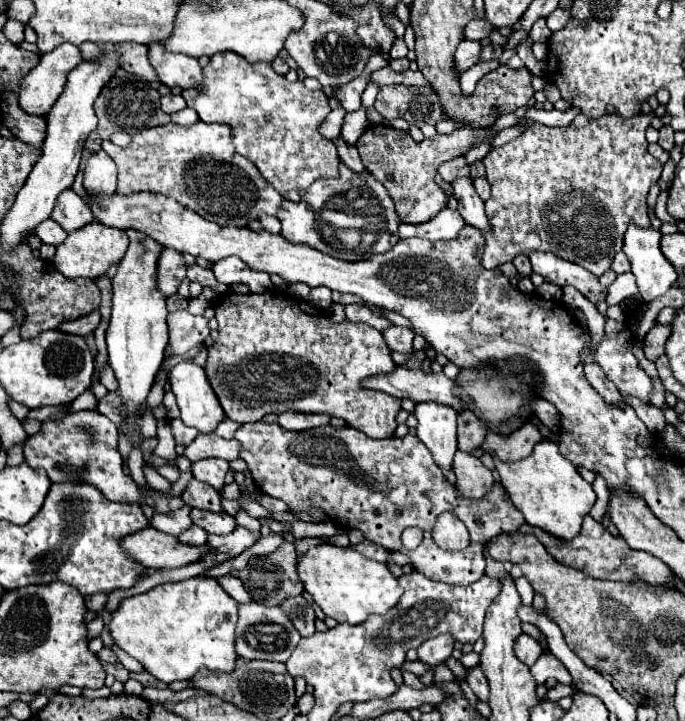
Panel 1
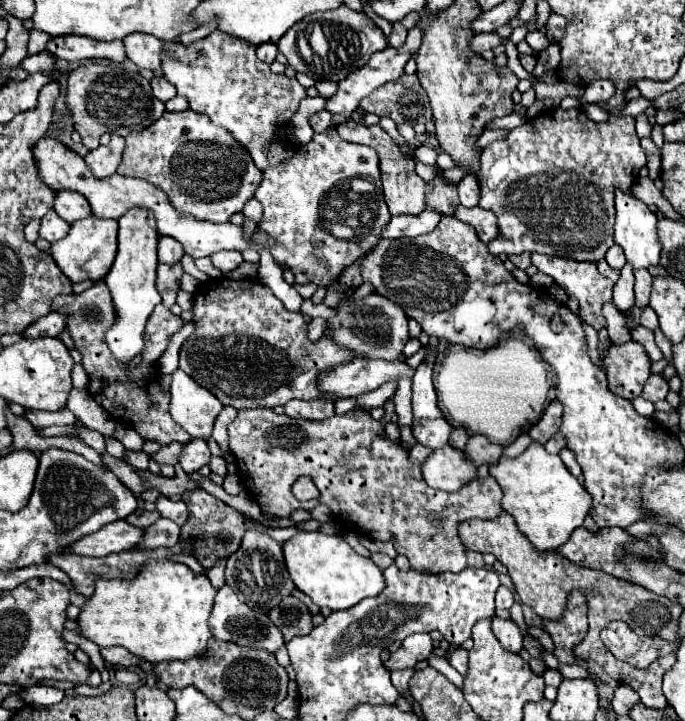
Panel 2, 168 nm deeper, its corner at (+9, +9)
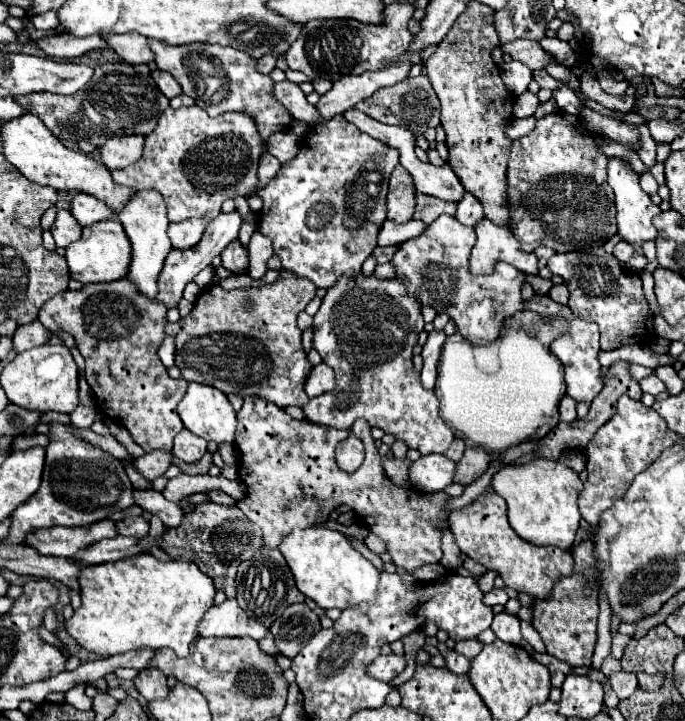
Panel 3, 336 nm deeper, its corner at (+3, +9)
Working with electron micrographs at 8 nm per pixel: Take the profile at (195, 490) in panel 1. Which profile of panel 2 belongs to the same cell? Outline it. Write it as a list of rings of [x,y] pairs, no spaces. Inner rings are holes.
[[[195,488],[195,490],[187,490],[181,500],[185,504],[189,504],[189,522],[185,522],[181,526],[181,540],[183,538],[193,538],[197,540],[197,548],[195,548],[195,558],[203,564],[205,570],[209,570],[211,566],[215,566],[215,562],[219,558],[225,558],[229,554],[233,554],[239,544],[241,538],[245,534],[245,526],[243,526],[243,516],[241,512],[237,512],[235,508],[227,506],[225,502],[217,500],[215,496],[207,494],[203,488]]]

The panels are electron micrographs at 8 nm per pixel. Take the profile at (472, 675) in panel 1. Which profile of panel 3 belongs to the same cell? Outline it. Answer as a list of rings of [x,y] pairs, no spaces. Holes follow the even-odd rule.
[[[471,638],[471,640],[459,640],[459,642],[455,644],[455,650],[457,650],[459,654],[467,656],[469,660],[475,658],[475,656],[481,652],[481,648],[483,648],[483,642],[477,640],[477,638]]]

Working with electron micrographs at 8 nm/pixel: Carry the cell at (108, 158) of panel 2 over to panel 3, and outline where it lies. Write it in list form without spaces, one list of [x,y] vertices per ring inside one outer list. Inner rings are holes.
[[[139,134],[111,138],[111,140],[107,140],[107,144],[103,148],[99,148],[101,160],[111,170],[125,168],[141,158],[143,142],[145,142],[145,136],[139,136]]]

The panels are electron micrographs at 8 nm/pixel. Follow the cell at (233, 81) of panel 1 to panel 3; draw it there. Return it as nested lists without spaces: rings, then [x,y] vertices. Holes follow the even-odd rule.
[[[149,38],[149,48],[155,54],[155,64],[159,70],[169,72],[183,88],[183,94],[195,98],[197,106],[203,108],[209,116],[219,116],[225,112],[245,112],[255,118],[259,134],[263,140],[273,132],[287,130],[291,124],[291,114],[275,104],[271,96],[271,76],[255,72],[255,60],[245,52],[235,48],[223,48],[219,44],[181,44],[171,46],[161,40]]]

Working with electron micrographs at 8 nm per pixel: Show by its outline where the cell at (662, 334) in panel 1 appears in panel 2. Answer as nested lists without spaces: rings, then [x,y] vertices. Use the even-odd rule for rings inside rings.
[[[629,340],[609,348],[609,360],[603,360],[609,378],[609,390],[631,400],[637,398],[651,374],[651,360],[641,342]]]

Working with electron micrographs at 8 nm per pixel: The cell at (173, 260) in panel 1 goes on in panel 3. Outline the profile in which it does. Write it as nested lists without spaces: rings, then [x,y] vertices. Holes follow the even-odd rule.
[[[205,216],[195,218],[195,220],[183,220],[183,222],[169,224],[169,238],[171,238],[173,248],[179,248],[179,250],[193,248],[201,240],[205,228],[207,228]]]

